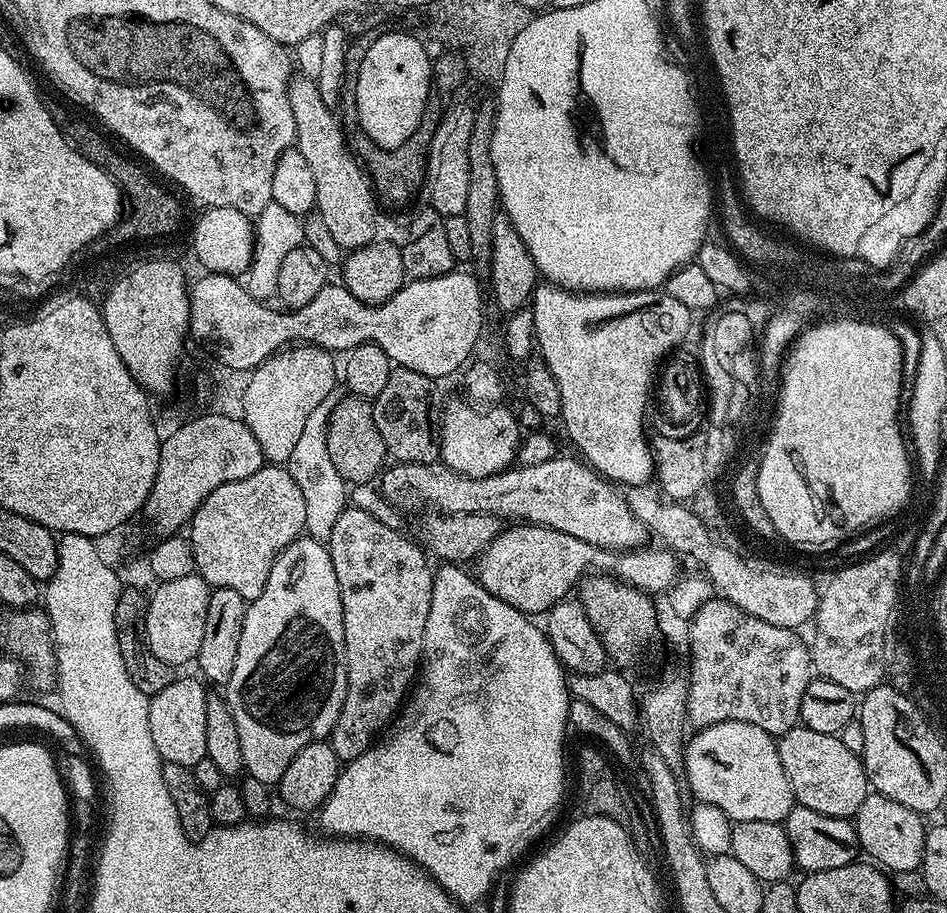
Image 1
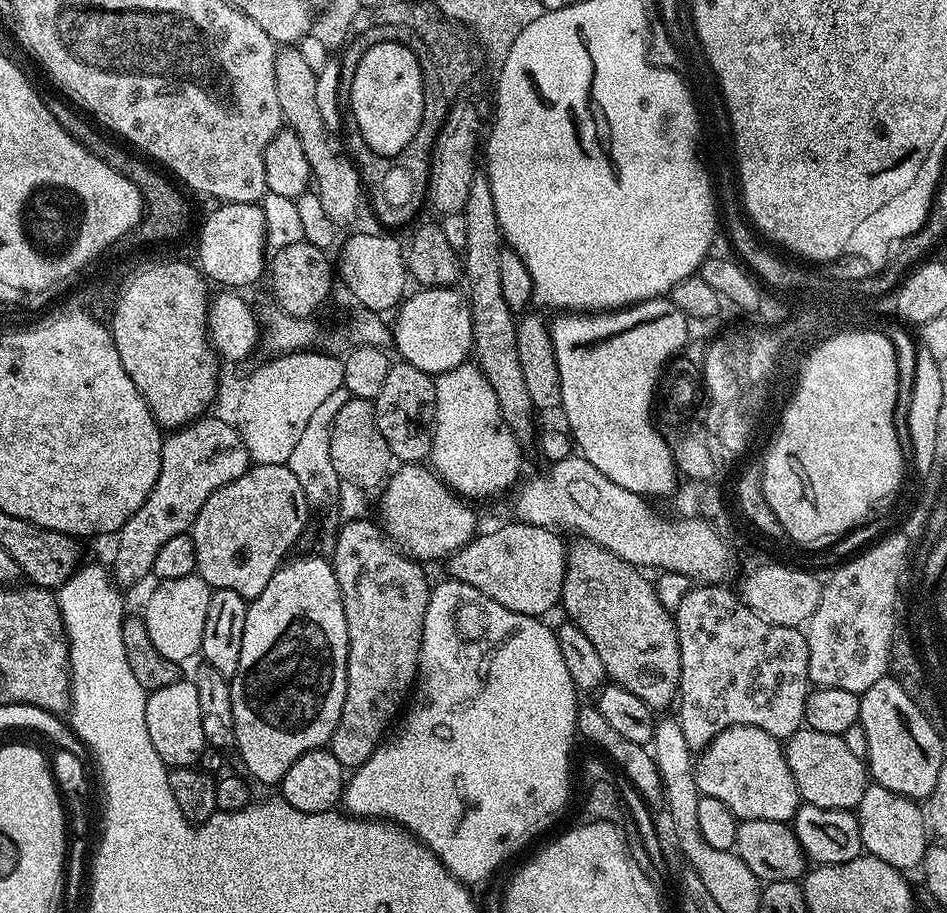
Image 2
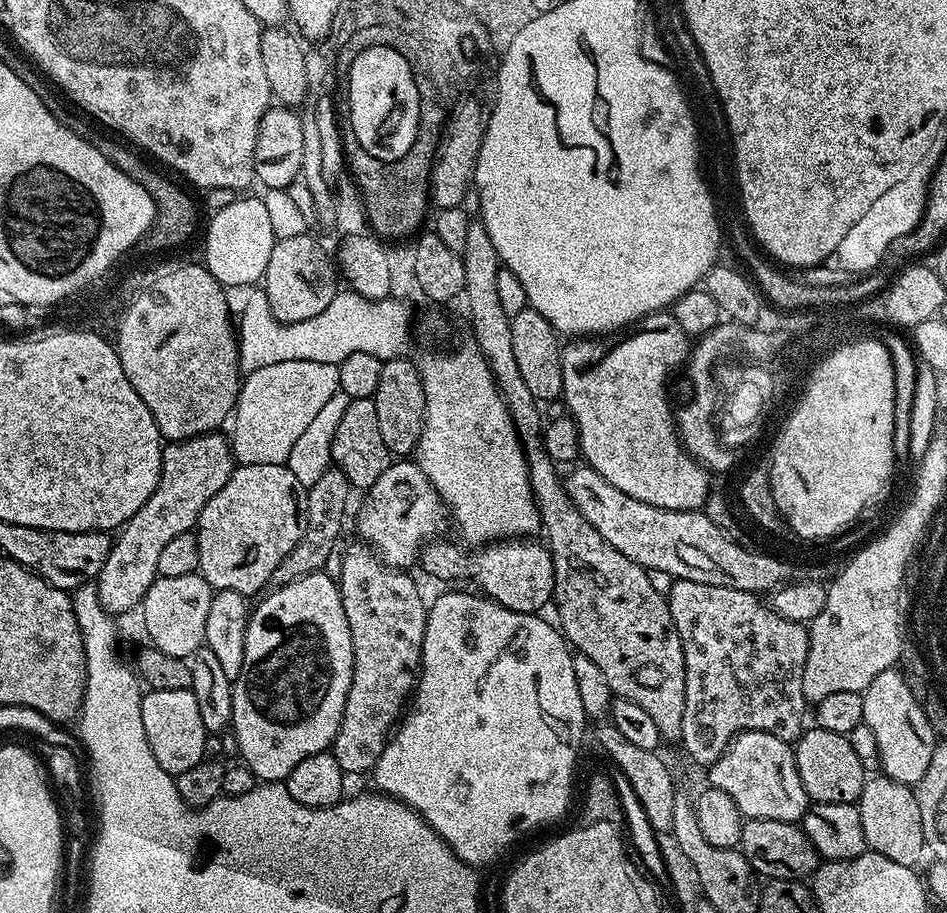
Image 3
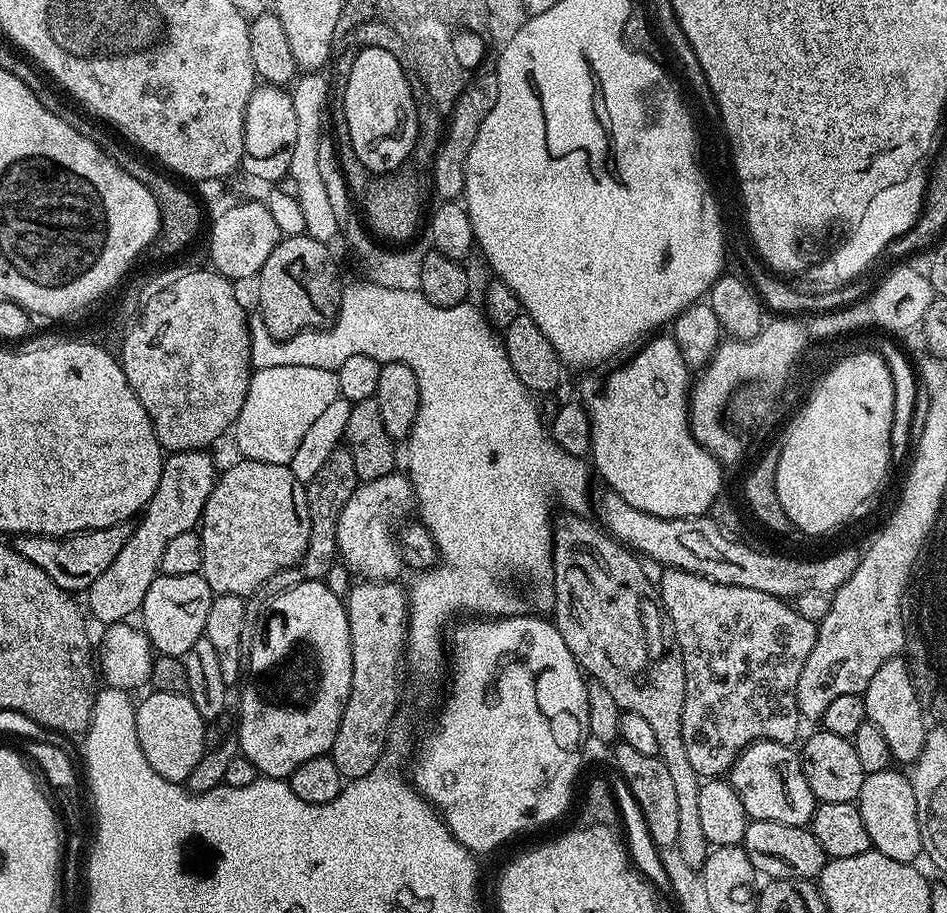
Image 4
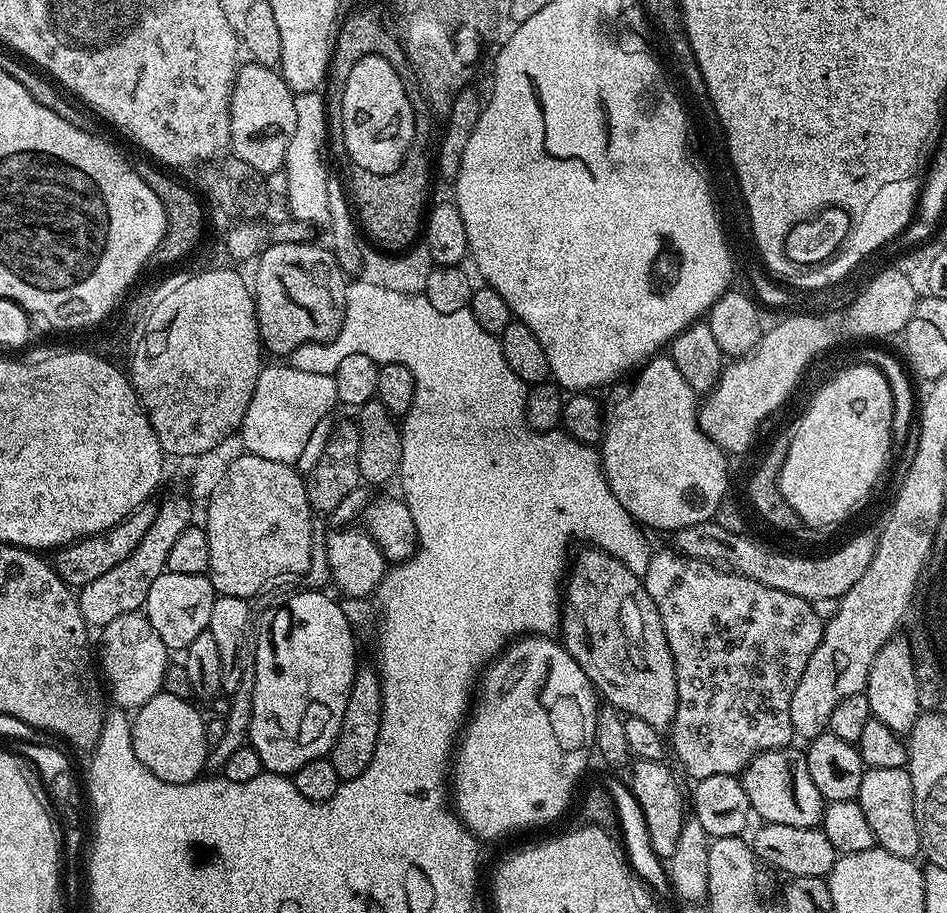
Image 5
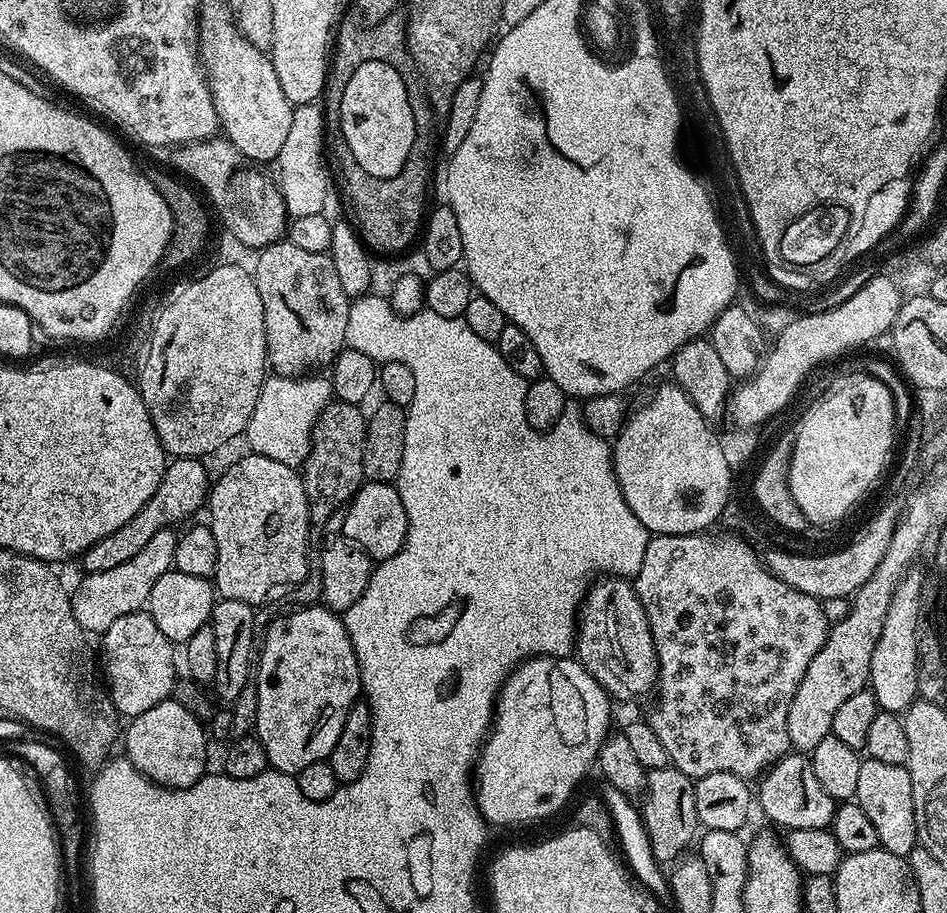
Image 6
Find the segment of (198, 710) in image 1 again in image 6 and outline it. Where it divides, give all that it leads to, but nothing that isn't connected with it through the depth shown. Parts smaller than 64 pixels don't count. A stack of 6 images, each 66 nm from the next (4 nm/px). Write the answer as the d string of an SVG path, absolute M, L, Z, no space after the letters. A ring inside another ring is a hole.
M167 699L158 702L156 706L151 706L145 713L131 717L132 724L122 736L122 748L126 751L126 759L143 774L147 780L153 780L162 788L189 788L194 782L198 782L200 777L205 775L208 764L208 744L209 737L206 735L205 725L186 706L179 704L177 700Z

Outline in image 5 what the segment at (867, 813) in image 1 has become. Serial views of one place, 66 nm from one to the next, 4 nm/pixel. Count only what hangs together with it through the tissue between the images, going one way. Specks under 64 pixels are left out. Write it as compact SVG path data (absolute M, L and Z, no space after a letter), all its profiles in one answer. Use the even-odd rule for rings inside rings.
M907 767L898 770L867 769L858 799L862 814L866 814L866 822L870 822L870 830L874 830L874 838L879 847L907 860L921 855L920 831L914 814L914 782L910 782Z

